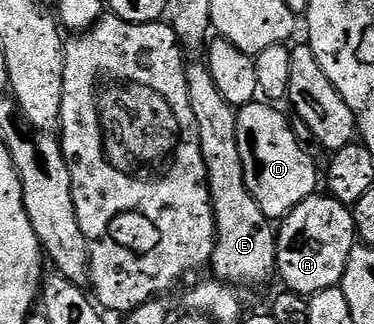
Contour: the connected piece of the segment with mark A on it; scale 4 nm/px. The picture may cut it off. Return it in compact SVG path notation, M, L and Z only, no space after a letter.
M320 192L311 194L279 223L276 232L276 273L279 281L284 281L283 285L295 294L305 296L339 286L346 272L346 264L350 260L350 252L357 244L356 225L352 219L351 209L342 205L337 198L325 196Z

